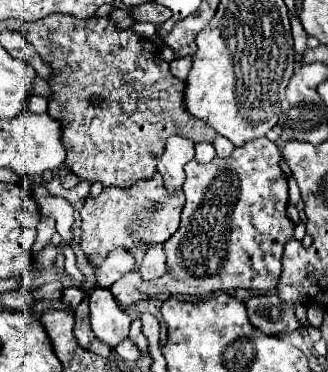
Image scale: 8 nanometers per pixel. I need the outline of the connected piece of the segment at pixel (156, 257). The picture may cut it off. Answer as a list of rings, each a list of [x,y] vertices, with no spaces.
[[[151,245],[141,267],[139,267],[139,273],[145,281],[151,281],[151,279],[157,279],[161,277],[163,273],[167,271],[167,265],[165,265],[165,253],[163,253],[163,245]]]

